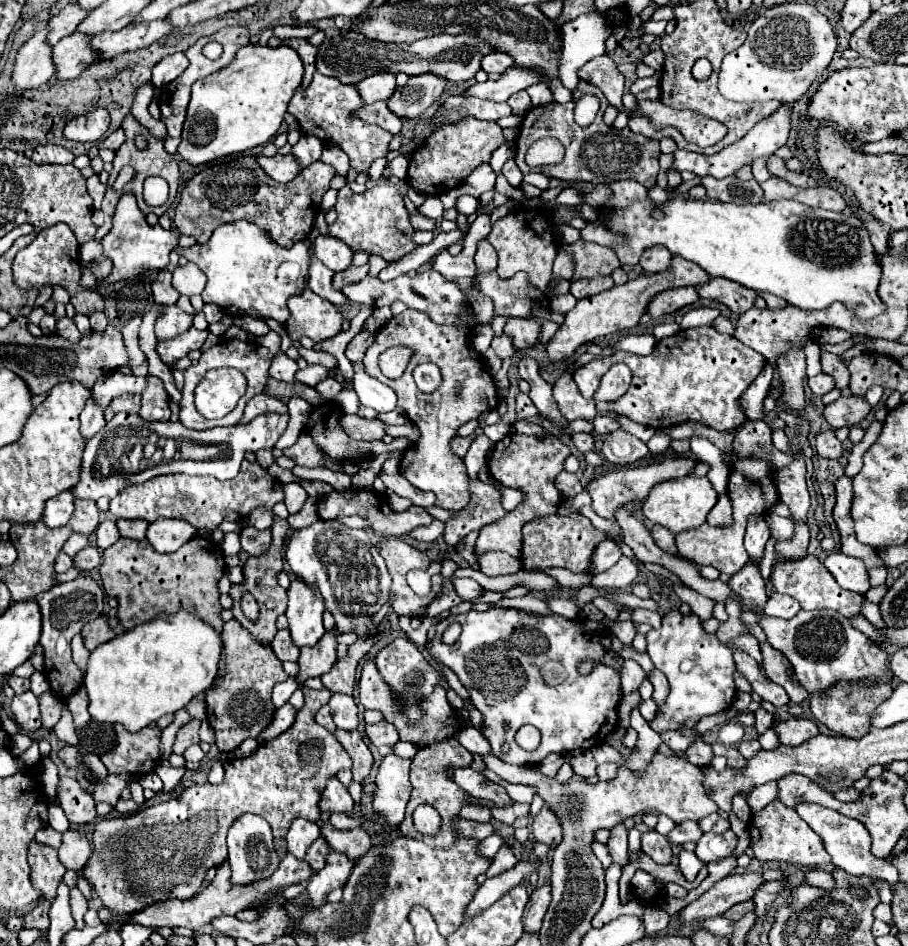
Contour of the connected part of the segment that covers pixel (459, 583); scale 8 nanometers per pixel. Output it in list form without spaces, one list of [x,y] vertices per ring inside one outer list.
[[[453,578],[454,589],[464,601],[477,599],[482,592],[482,587],[470,578]]]

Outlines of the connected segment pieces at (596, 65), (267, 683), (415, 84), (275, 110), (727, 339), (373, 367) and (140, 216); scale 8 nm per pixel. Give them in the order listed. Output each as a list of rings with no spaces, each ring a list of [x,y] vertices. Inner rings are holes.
[[[608,55],[590,59],[584,67],[580,67],[578,77],[580,77],[582,81],[592,83],[594,87],[598,87],[614,107],[618,107],[620,111],[624,109],[624,107],[622,107],[624,77],[622,77],[622,73],[616,69],[616,63],[614,63]]]
[[[224,623],[224,645],[226,645],[226,675],[216,689],[208,691],[208,723],[214,729],[216,745],[220,751],[234,751],[246,737],[256,737],[268,721],[272,721],[274,705],[270,705],[270,689],[276,681],[286,681],[288,675],[282,669],[282,663],[272,653],[270,645],[258,645],[250,633],[238,623]]]
[[[430,73],[412,77],[404,87],[398,87],[396,93],[388,99],[388,107],[392,113],[406,113],[410,119],[418,119],[436,99],[444,93],[446,79],[434,77]]]
[[[246,45],[234,61],[192,85],[188,117],[182,129],[178,153],[190,165],[204,165],[252,147],[266,145],[280,129],[288,101],[302,83],[302,61],[298,53],[286,45],[276,49]]]
[[[712,325],[694,327],[658,341],[654,351],[646,357],[618,351],[614,355],[588,361],[574,373],[574,381],[584,399],[594,399],[600,379],[616,363],[626,363],[630,367],[630,389],[616,401],[596,401],[596,409],[616,411],[654,429],[684,421],[700,421],[716,431],[738,431],[748,423],[740,397],[760,375],[764,357],[736,337],[718,333]]]
[[[406,309],[404,313],[392,317],[380,331],[376,333],[376,343],[368,347],[364,361],[368,375],[376,377],[384,385],[392,387],[398,395],[398,405],[406,411],[410,421],[414,421],[422,433],[420,441],[412,443],[400,465],[400,473],[418,489],[436,493],[438,507],[460,511],[470,503],[470,489],[468,489],[468,475],[464,459],[454,455],[450,441],[458,435],[458,427],[468,423],[470,419],[480,417],[484,411],[492,411],[498,407],[498,393],[494,387],[494,381],[490,373],[484,367],[482,355],[478,355],[472,347],[472,333],[468,329],[456,329],[454,325],[438,325],[428,315]],[[404,345],[412,349],[412,357],[408,363],[408,369],[400,379],[388,379],[382,375],[378,367],[378,357],[382,351]],[[420,363],[434,363],[442,371],[442,387],[438,387],[434,393],[426,395],[418,391],[412,371]]]
[[[124,193],[116,205],[114,219],[112,219],[112,229],[108,235],[102,239],[102,255],[112,261],[112,271],[108,277],[100,281],[100,287],[110,287],[118,281],[134,279],[140,277],[148,271],[162,271],[168,267],[168,255],[176,247],[180,233],[162,229],[160,225],[148,225],[146,215],[138,209],[134,193]]]

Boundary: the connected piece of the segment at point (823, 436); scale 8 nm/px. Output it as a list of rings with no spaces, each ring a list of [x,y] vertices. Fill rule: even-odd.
[[[824,431],[816,437],[816,451],[826,459],[840,459],[844,455],[842,443],[836,439],[834,431]]]

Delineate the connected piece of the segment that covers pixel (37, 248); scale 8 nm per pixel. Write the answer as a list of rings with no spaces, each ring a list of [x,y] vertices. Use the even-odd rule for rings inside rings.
[[[58,223],[54,227],[48,227],[48,229],[42,229],[36,239],[24,247],[16,259],[14,259],[14,265],[12,265],[12,271],[14,271],[14,283],[20,287],[20,289],[36,289],[40,291],[42,287],[64,287],[68,293],[70,293],[70,303],[76,307],[78,313],[82,315],[92,315],[96,311],[102,311],[104,309],[104,299],[100,293],[96,291],[86,291],[78,285],[80,281],[80,261],[78,261],[78,241],[76,241],[76,235],[72,233],[72,229],[66,225],[66,223]]]

